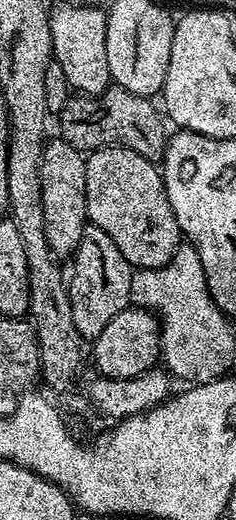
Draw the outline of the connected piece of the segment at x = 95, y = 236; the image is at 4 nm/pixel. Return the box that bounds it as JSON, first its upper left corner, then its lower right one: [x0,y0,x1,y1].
[67,224,135,340]

